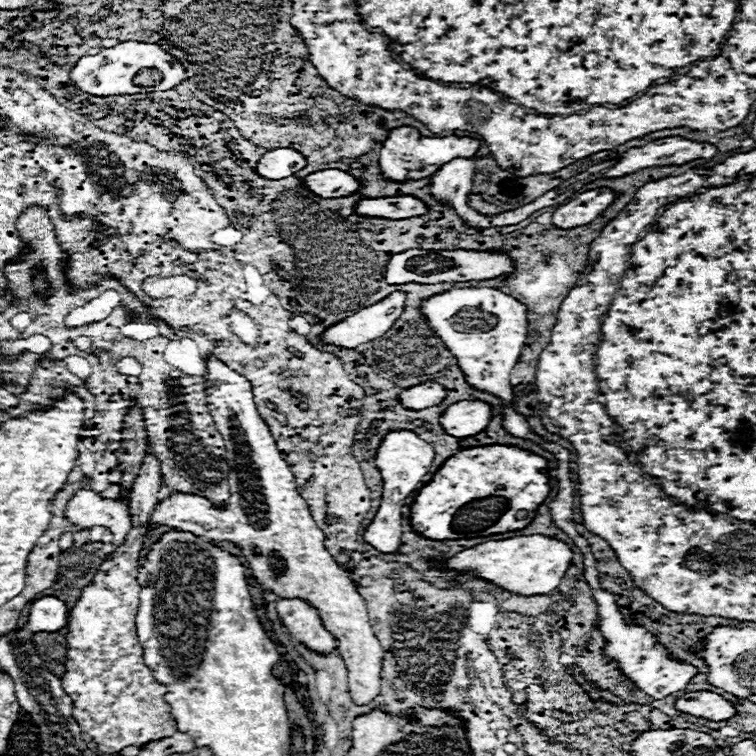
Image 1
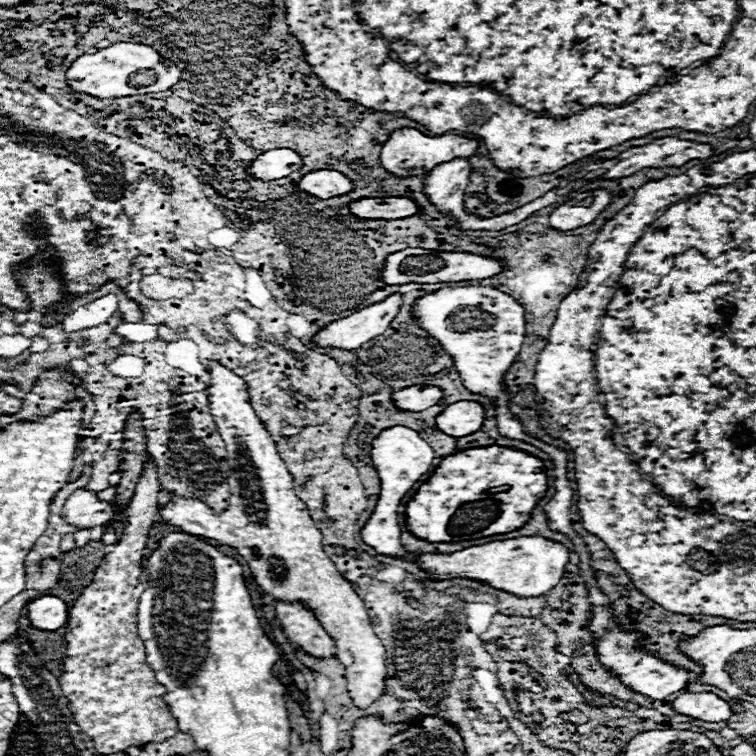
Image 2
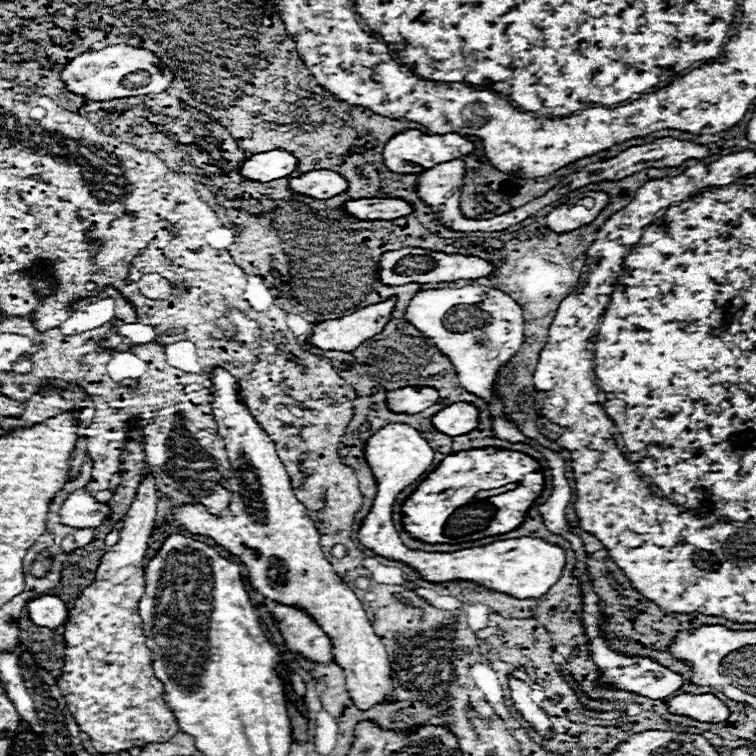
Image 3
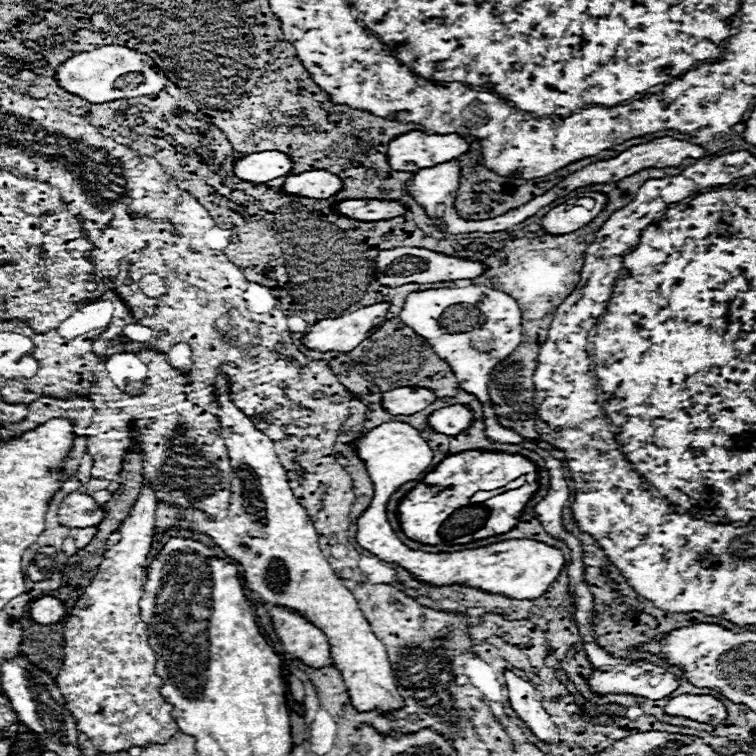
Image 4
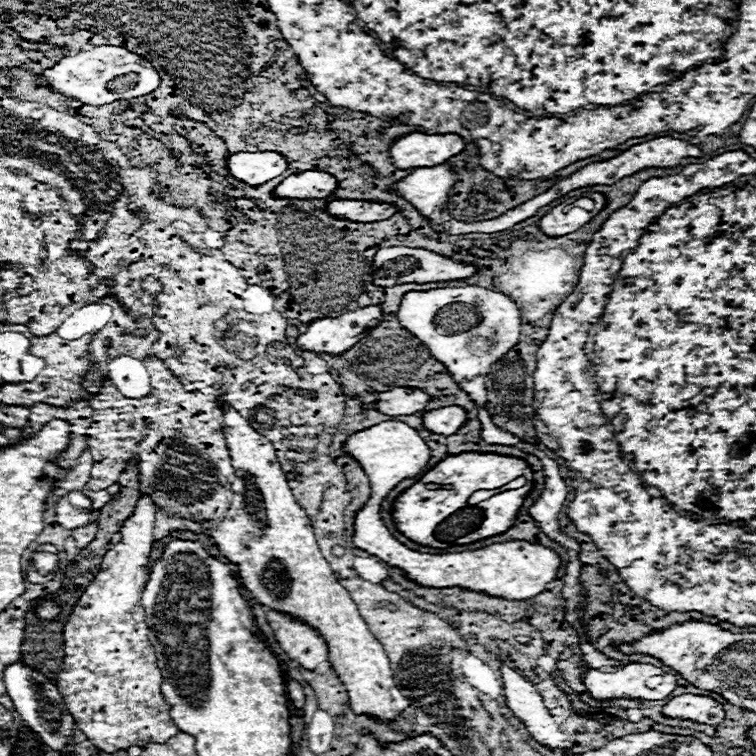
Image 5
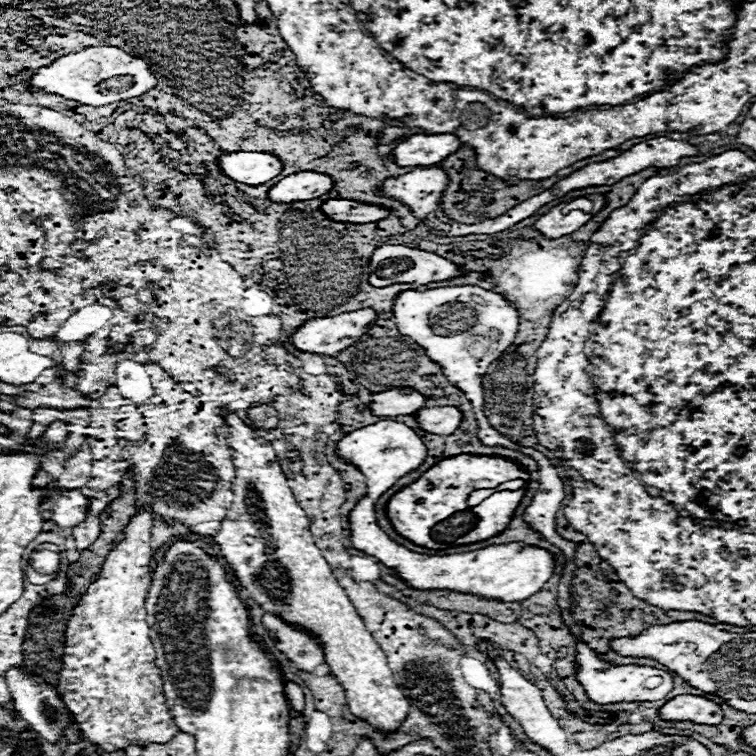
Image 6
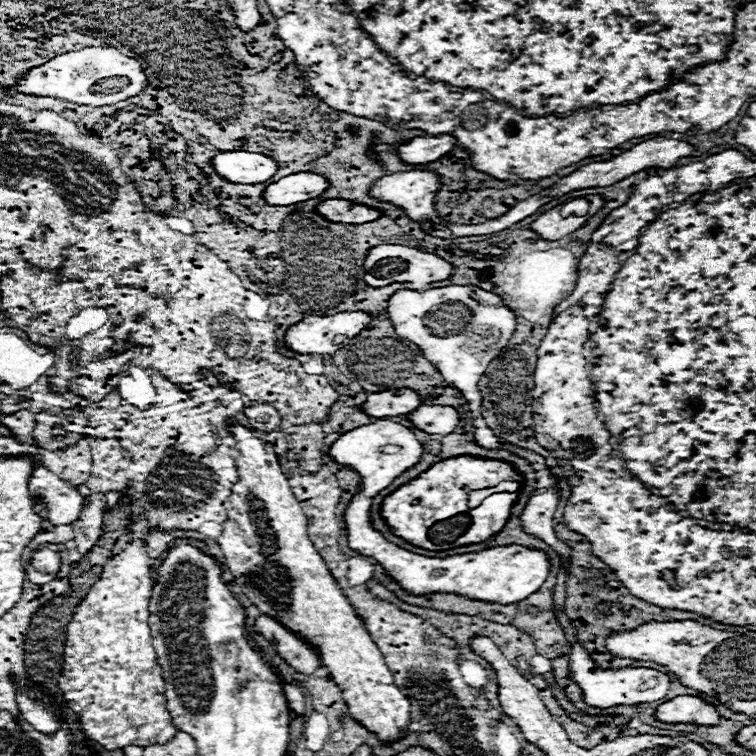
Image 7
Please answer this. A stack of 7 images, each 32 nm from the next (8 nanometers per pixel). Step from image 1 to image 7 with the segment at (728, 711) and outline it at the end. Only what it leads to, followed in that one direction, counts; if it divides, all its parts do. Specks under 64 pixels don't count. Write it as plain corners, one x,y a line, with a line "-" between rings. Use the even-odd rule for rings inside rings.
676,696
660,704
654,716
660,722
668,724
698,724
698,726
716,726
720,720
718,712
696,696

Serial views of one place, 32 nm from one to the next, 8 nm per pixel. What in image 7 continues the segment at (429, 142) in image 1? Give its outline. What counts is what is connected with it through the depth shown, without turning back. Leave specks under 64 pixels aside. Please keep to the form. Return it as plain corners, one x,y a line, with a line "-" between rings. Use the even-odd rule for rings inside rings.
430,136
430,138
414,138
408,144
398,148
398,156
406,164
428,164
444,156
456,146
456,138
452,136

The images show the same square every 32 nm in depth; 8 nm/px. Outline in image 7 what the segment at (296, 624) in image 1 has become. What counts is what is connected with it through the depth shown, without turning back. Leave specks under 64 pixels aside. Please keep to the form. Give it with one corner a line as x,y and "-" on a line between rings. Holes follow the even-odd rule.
260,616
254,622
254,630
258,634
262,634
264,638
274,642
276,652
288,662
288,666
292,666
296,672
300,674
314,674
320,666
318,654
306,646
298,636
290,634
284,626
276,624
276,620
268,618
268,616

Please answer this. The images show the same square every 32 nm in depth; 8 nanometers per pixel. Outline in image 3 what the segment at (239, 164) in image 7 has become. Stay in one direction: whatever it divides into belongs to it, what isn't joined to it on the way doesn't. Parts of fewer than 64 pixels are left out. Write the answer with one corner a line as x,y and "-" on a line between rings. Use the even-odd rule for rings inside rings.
268,150
260,154
252,154
240,166
240,174
248,180
256,182
270,182
282,176
290,176
296,170
298,160
284,150

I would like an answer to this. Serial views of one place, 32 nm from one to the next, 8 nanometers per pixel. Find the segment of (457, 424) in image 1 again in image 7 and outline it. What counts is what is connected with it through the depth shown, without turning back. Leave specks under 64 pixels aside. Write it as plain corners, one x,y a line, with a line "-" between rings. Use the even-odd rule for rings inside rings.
418,406
406,418
414,424
414,428
426,434
442,434
446,436
458,424
458,412
452,406

